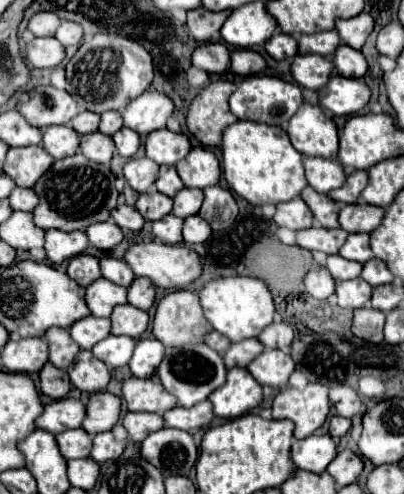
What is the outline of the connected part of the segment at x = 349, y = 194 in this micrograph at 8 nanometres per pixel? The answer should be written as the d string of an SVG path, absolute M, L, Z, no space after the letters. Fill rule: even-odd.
M353 171L347 177L347 181L345 181L343 187L333 189L327 195L333 201L339 201L339 203L357 203L361 191L365 189L365 185L367 185L367 171Z

